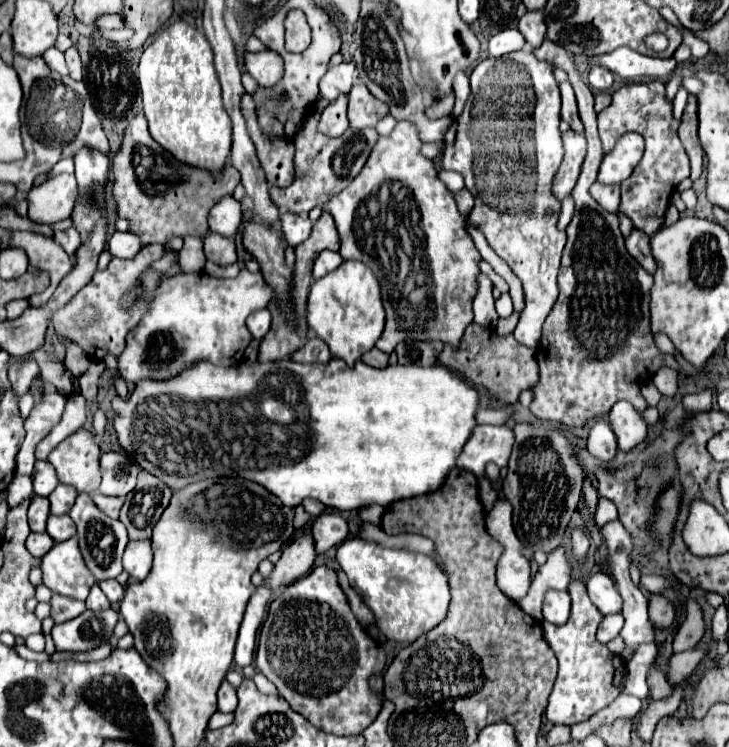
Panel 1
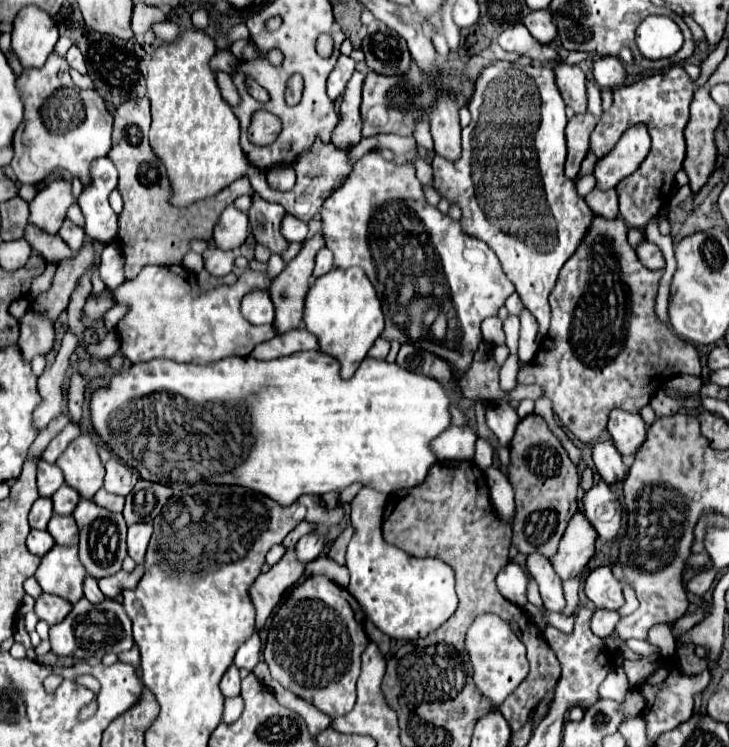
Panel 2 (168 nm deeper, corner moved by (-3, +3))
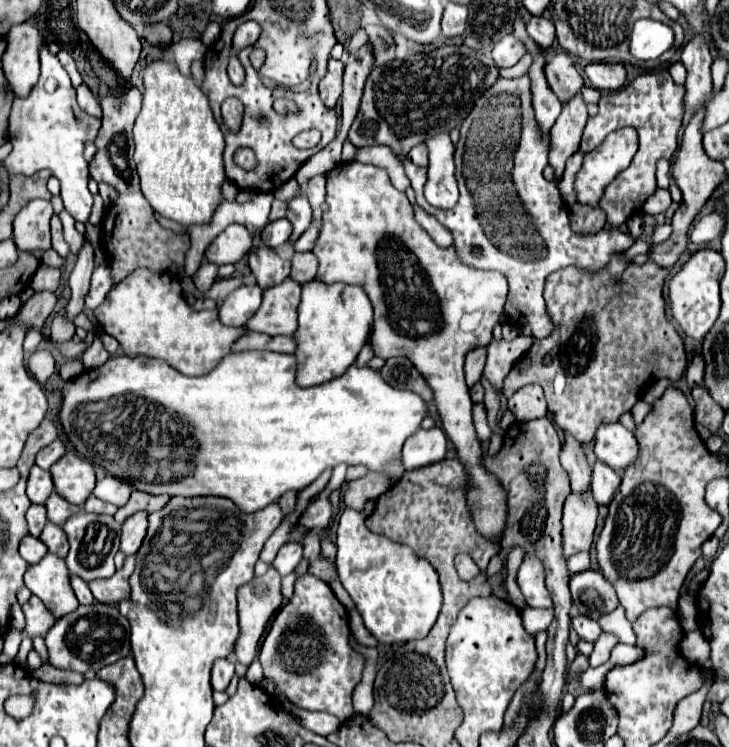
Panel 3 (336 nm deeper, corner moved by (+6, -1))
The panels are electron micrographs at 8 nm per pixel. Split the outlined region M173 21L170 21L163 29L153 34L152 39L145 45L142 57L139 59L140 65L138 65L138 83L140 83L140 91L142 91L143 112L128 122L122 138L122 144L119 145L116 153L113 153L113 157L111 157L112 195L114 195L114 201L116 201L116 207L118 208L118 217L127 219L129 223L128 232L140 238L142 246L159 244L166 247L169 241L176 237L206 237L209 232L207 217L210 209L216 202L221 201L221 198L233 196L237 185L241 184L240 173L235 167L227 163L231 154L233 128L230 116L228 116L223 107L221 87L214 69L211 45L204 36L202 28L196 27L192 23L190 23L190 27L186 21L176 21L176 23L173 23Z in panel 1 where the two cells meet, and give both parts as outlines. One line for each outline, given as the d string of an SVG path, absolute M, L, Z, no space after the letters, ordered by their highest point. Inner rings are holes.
M170 21L145 45L138 65L143 112L152 139L175 159L197 169L224 170L231 154L233 128L223 107L213 51L202 28Z
M142 113L128 122L122 144L111 157L111 170L112 195L114 195L114 201L116 201L118 208L118 217L127 219L129 223L128 232L140 238L142 246L159 244L166 247L169 241L176 237L206 237L209 232L207 217L210 209L216 202L221 201L221 198L233 196L237 185L241 184L240 173L229 163L225 165L224 170L213 173L186 165L175 159L152 139L148 122Z

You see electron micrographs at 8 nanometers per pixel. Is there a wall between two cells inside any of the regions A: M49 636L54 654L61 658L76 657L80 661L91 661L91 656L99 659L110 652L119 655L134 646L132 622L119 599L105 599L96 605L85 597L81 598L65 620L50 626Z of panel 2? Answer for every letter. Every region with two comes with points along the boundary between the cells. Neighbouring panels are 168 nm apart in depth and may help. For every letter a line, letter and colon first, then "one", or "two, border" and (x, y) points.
A: one

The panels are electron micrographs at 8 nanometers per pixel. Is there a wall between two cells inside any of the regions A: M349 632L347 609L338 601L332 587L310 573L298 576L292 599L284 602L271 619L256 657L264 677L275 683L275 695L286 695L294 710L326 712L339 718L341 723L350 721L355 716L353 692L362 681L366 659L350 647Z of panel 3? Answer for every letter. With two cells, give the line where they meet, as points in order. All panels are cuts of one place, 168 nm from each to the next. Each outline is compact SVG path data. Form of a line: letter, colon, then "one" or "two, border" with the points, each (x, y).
A: one

